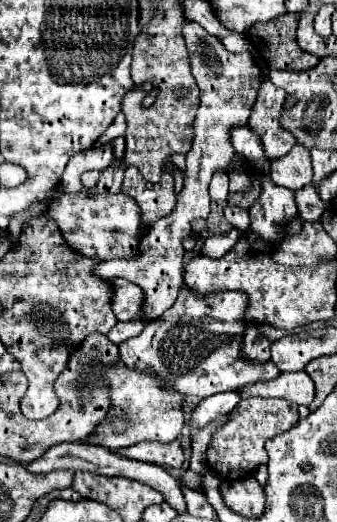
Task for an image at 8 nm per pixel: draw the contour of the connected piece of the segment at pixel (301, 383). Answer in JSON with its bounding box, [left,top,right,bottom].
[239,372,315,406]

